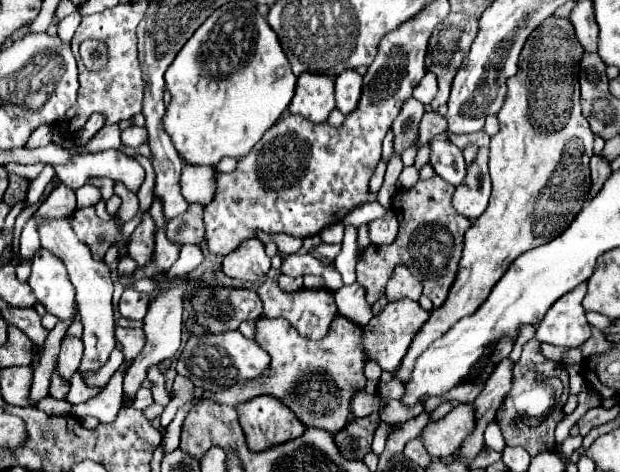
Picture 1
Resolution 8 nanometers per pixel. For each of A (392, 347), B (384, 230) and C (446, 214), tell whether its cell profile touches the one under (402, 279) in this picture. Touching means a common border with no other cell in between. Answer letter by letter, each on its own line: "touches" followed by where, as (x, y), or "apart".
A: touches (404, 298)
B: apart
C: touches (410, 271)

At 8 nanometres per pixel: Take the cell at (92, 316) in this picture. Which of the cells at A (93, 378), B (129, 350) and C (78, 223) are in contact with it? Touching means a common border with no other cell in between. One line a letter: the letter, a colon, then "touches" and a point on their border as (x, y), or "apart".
A: touches (101, 365)
B: touches (114, 334)
C: touches (82, 242)

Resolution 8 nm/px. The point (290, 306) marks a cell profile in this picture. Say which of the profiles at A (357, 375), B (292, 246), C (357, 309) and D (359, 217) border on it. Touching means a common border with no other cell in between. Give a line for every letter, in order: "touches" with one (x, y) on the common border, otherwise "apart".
A: touches (297, 329)
B: apart
C: touches (334, 301)
D: apart

